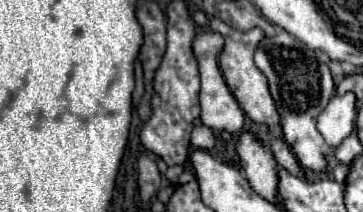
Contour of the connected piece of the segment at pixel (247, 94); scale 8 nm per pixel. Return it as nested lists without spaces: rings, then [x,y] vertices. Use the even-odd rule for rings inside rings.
[[[212,18],[208,22],[208,26],[210,26],[210,30],[220,32],[224,36],[224,48],[220,52],[220,62],[218,64],[220,64],[220,70],[222,70],[222,74],[226,78],[226,84],[228,84],[230,92],[238,100],[238,104],[244,110],[244,114],[250,120],[260,122],[260,124],[266,124],[266,126],[278,124],[278,112],[276,112],[274,100],[270,98],[270,92],[268,92],[268,80],[254,66],[254,48],[264,38],[264,32],[260,28],[252,28],[248,32],[236,32],[234,28],[226,26],[222,20],[216,20],[216,18]]]

